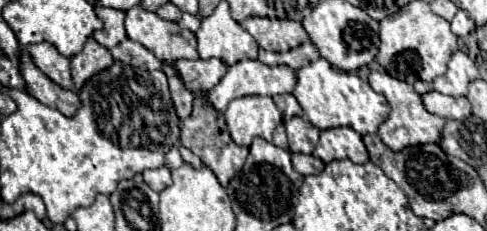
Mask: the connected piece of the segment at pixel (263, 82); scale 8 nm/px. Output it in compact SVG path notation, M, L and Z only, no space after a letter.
M241 60L235 66L227 70L227 74L221 78L221 82L205 94L205 100L215 110L223 112L227 104L241 96L277 96L277 94L289 94L295 86L295 70L289 70L287 66L265 66L259 60Z

